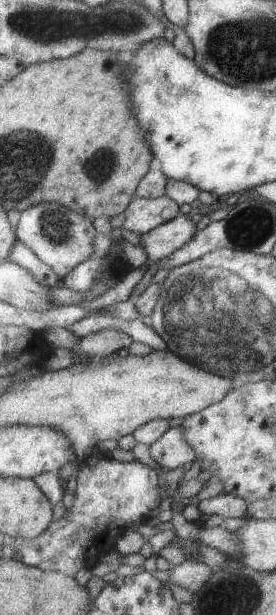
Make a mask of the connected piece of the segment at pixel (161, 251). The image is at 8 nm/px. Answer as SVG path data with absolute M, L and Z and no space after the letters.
M178 214L173 220L143 233L139 237L139 246L143 248L149 261L159 261L179 249L196 233L196 225L189 215Z

